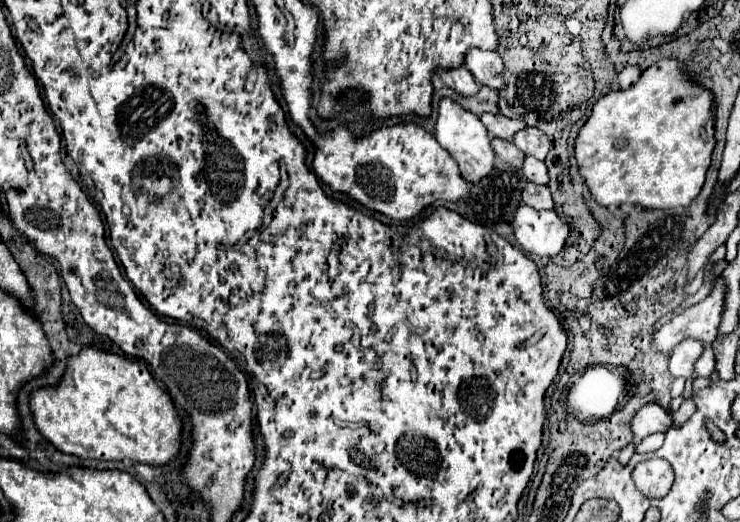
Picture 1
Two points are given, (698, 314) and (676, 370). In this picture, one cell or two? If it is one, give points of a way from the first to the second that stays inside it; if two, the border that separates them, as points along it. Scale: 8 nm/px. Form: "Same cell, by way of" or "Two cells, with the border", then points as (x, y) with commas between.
Two cells, with the border (668, 358), (672, 350), (681, 341), (688, 338), (701, 340), (703, 342), (703, 354), (697, 360), (694, 372)

